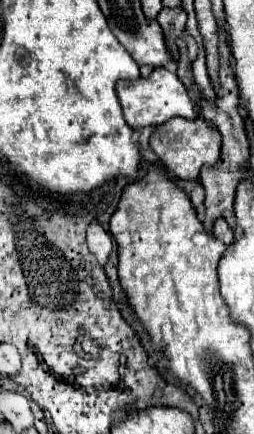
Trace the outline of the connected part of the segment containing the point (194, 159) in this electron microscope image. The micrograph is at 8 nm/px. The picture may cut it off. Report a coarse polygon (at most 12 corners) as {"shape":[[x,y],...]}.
{"shape":[[173,117],[149,145],[165,171],[197,181],[217,165],[221,135],[201,117]]}

